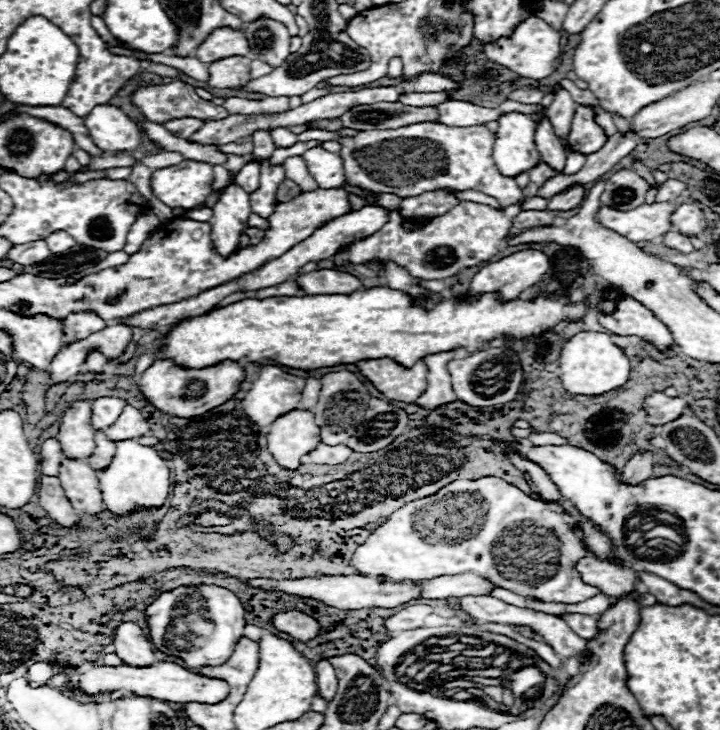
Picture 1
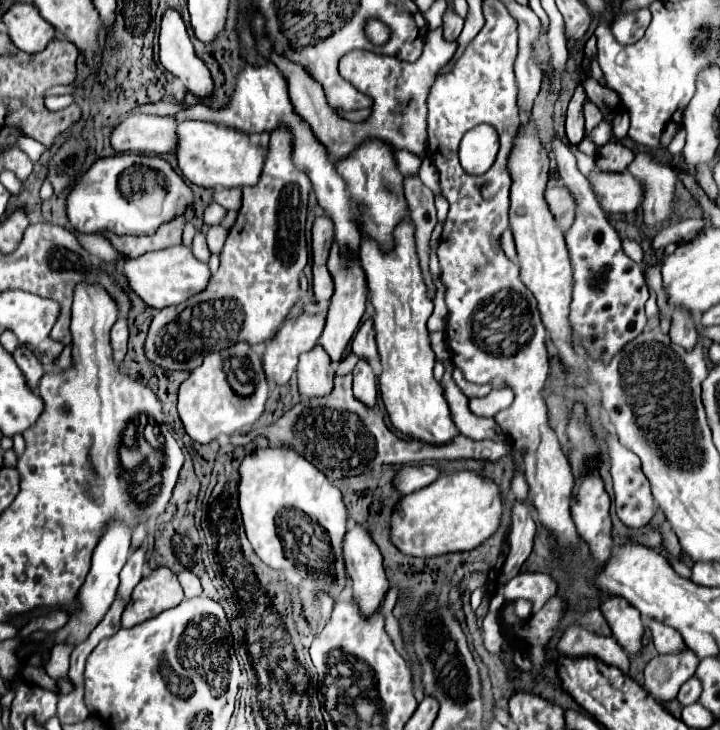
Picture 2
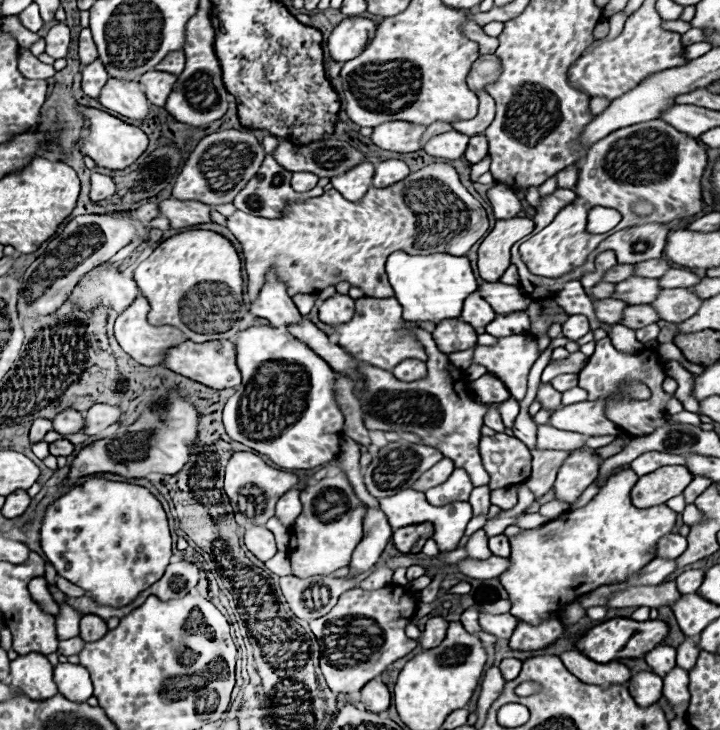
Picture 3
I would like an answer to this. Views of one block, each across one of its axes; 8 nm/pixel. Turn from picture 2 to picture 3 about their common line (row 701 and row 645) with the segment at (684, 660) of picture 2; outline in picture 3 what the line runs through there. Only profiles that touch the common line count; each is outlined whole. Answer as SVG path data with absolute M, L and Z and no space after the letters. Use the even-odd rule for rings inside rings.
M660 644L654 650L650 650L644 658L654 674L666 676L666 672L670 672L676 666L676 648L668 644Z

